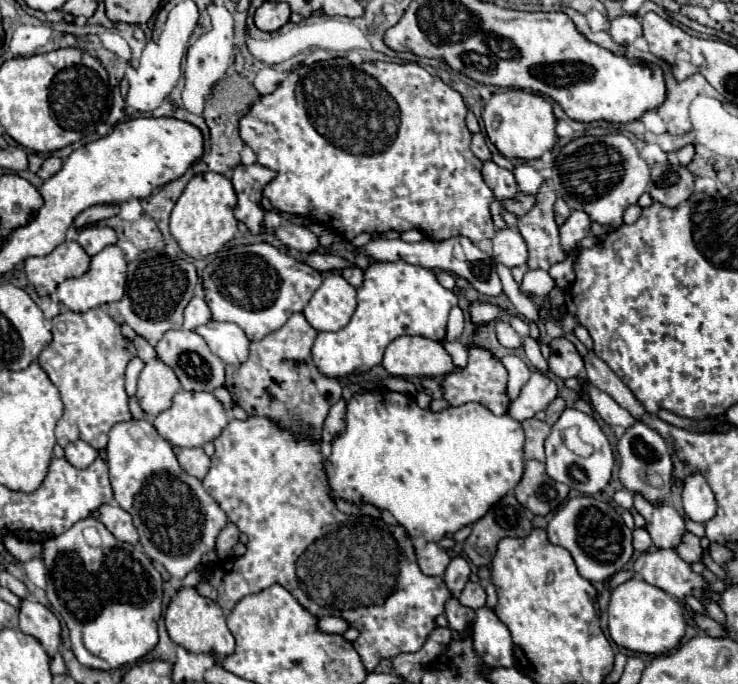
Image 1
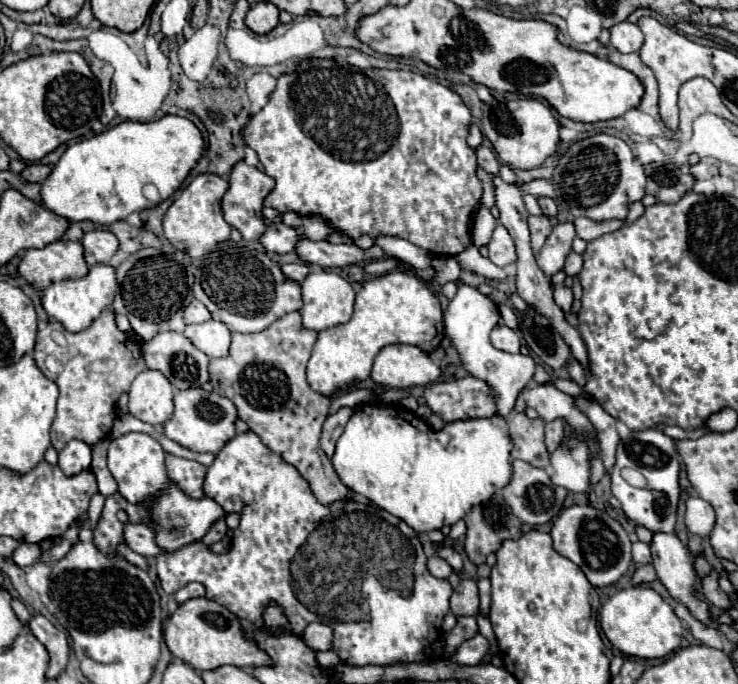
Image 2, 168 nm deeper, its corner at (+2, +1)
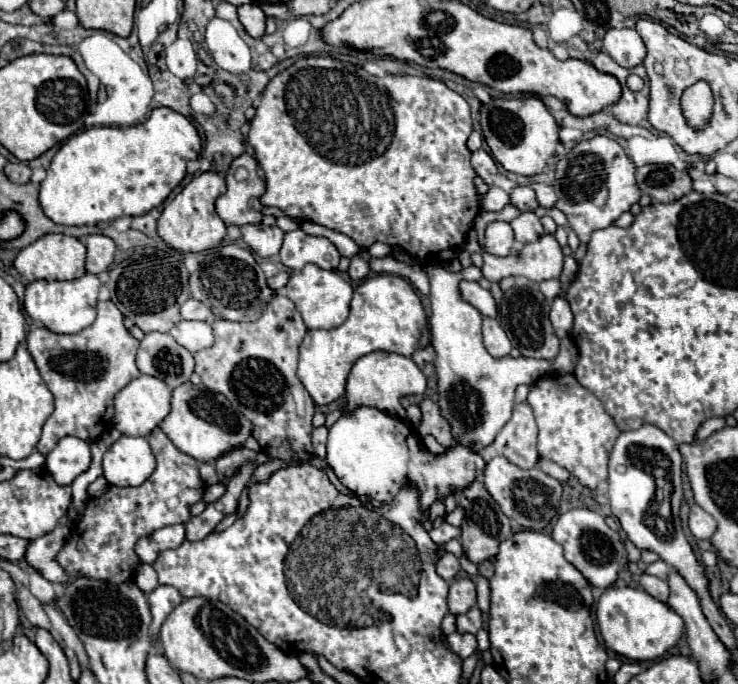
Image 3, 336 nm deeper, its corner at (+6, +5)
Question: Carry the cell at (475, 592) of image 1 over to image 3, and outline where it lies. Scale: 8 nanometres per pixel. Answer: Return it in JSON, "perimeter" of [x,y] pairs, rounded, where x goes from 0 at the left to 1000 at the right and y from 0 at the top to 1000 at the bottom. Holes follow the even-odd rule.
{"perimeter":[[[618,845],[610,851],[607,889],[612,898],[631,898],[645,883],[645,854],[637,845]]]}

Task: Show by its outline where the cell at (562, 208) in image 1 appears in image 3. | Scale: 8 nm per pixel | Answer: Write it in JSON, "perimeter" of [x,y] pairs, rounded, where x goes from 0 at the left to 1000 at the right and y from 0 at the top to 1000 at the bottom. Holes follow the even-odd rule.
{"perimeter":[[[699,272],[691,284],[691,295],[696,301],[702,301],[707,310],[715,307],[726,307],[729,304],[729,292],[726,292],[726,281],[718,272]]]}

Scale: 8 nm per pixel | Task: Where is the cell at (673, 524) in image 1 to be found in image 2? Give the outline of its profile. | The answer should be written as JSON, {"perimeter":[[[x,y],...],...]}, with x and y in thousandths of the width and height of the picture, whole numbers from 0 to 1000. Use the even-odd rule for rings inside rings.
{"perimeter":[[[900,778],[886,781],[886,789],[883,789],[883,825],[889,830],[892,848],[900,854],[900,860],[905,863],[905,868],[913,877],[919,877],[921,883],[927,883],[946,909],[951,909],[954,915],[962,915],[965,901],[962,901],[959,883],[943,871],[943,845],[946,842],[943,842],[943,836],[938,830],[935,810],[930,807],[927,795],[919,789],[916,781],[900,781]]]}

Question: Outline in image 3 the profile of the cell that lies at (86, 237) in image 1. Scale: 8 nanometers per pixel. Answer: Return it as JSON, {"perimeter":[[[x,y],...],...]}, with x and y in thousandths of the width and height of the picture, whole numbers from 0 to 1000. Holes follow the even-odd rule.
{"perimeter":[[[122,342],[114,348],[114,357],[119,363],[119,371],[117,371],[119,398],[136,401],[152,389],[154,368],[157,368],[157,357],[152,348],[146,348],[141,342]]]}

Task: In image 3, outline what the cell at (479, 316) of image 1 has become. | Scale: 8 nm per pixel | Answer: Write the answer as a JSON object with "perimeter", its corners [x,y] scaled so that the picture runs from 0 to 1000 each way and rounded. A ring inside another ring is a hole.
{"perimeter":[[[577,389],[577,398],[583,404],[583,485],[591,512],[588,535],[593,547],[593,591],[599,608],[610,614],[618,646],[637,649],[637,643],[648,643],[648,655],[659,655],[691,614],[699,567],[705,561],[724,561],[737,547],[743,550],[745,529],[710,520],[664,520],[653,503],[653,459],[626,436],[621,401],[612,401],[599,389]]]}

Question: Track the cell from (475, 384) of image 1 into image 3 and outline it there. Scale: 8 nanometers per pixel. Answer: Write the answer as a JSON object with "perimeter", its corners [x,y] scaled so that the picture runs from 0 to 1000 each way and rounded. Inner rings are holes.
{"perimeter":[[[577,579],[569,591],[569,599],[572,599],[572,620],[564,626],[566,637],[577,637],[577,635],[585,635],[591,637],[591,643],[604,652],[604,649],[615,649],[615,637],[612,637],[612,626],[607,620],[607,614],[599,608],[596,602],[596,594],[588,582]]]}

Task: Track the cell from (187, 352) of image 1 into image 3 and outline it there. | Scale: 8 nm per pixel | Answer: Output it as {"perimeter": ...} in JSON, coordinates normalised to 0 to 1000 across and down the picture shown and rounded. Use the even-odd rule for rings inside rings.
{"perimeter":[[[203,485],[192,494],[184,532],[192,547],[222,556],[230,567],[238,567],[257,556],[263,544],[263,518],[247,509],[225,485]]]}

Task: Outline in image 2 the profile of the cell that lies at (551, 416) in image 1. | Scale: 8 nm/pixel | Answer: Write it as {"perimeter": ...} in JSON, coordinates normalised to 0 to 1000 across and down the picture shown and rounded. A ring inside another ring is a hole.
{"perimeter":[[[751,614],[751,617],[740,620],[740,655],[745,664],[756,655],[756,649],[762,649],[764,637],[767,637],[767,629],[764,629],[762,614]]]}

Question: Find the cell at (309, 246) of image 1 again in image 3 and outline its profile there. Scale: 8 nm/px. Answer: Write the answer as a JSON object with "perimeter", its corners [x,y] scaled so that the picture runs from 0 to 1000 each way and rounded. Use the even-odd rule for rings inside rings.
{"perimeter":[[[333,327],[328,330],[331,354],[350,371],[350,374],[377,374],[385,351],[385,339],[377,330],[358,330],[358,327]]]}

